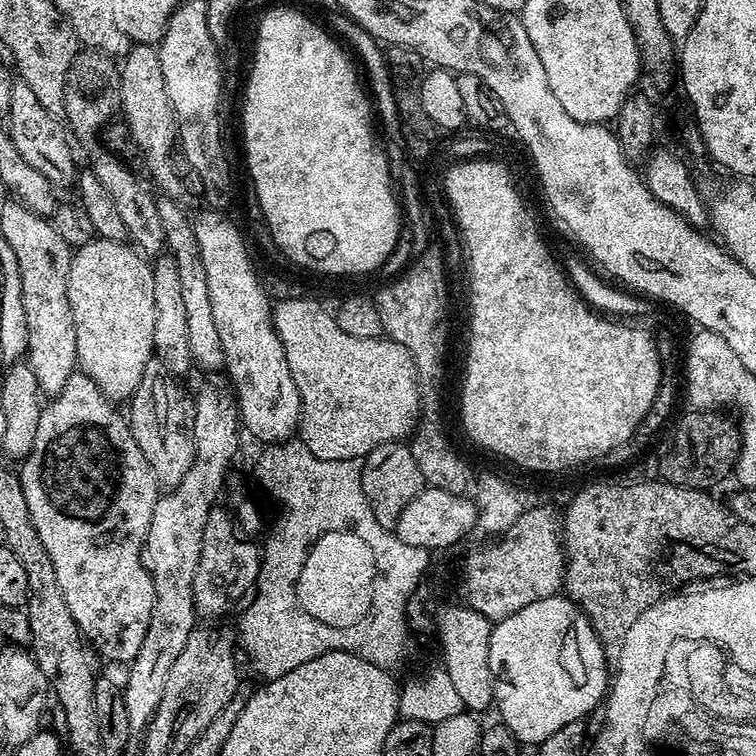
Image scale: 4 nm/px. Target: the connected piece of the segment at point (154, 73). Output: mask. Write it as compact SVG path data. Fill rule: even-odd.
M134 44L123 57L120 64L120 108L122 116L124 112L128 119L126 128L130 138L132 136L140 147L153 178L169 197L180 198L184 192L184 180L176 173L176 160L172 157L178 152L176 111L170 106L170 94L166 94L166 78L162 78L160 54L153 45Z

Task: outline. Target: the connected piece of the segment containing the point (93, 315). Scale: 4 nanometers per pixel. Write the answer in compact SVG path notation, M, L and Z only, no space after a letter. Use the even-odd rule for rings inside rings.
M97 238L75 249L70 266L68 293L78 330L76 359L84 375L89 376L113 402L131 401L146 366L154 358L154 274L153 265L143 259L147 260L131 243Z

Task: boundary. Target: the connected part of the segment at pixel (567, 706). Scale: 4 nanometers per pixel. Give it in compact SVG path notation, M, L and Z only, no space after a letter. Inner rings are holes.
M564 594L530 602L530 606L522 606L522 610L510 614L505 620L495 621L490 638L492 699L495 711L500 711L499 719L516 735L521 745L539 746L543 740L550 738L550 734L554 734L554 730L562 730L562 726L570 726L570 722L575 720L584 720L587 712L601 707L610 687L610 672L604 669L604 652L605 645L601 644L599 636L593 634L584 613ZM584 636L590 637L588 664L584 661Z

